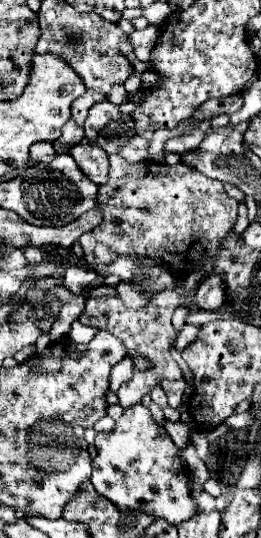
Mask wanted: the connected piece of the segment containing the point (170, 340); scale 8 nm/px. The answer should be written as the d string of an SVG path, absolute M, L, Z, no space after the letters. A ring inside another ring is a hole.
M164 290L158 292L151 300L140 310L128 310L120 304L120 300L116 300L116 296L98 296L98 298L88 298L86 306L80 314L80 322L84 326L92 326L96 330L108 330L112 332L118 340L122 340L122 344L128 350L136 350L142 356L146 356L152 366L146 370L132 370L132 378L128 382L124 382L118 390L118 404L126 410L134 404L140 404L140 400L150 394L150 390L154 386L160 386L162 380L182 380L182 370L180 366L172 360L170 350L176 342L176 330L172 326L172 314L177 307L184 304L184 297L177 290Z

